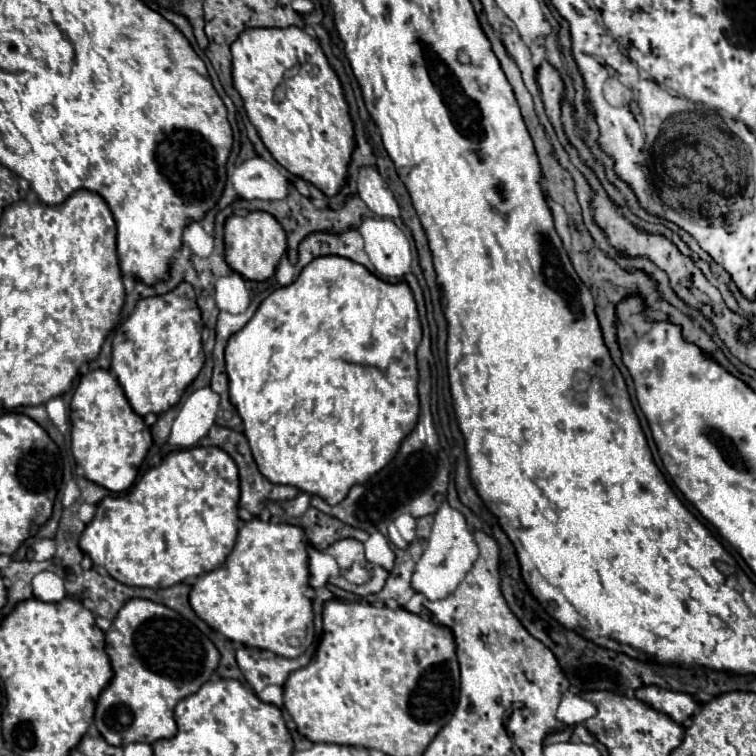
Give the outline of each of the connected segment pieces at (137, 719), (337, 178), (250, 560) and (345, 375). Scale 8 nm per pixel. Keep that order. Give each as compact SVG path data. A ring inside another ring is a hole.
M129 599L121 607L119 619L115 617L111 629L105 633L105 651L111 659L115 675L97 699L95 725L103 739L115 747L121 743L129 745L141 741L151 745L159 739L171 739L177 733L177 723L173 717L175 705L183 697L199 691L199 687L211 679L221 657L211 639L205 637L191 621L185 621L185 617L181 617L177 611L149 599Z
M299 27L287 29L247 29L231 47L233 85L245 103L249 121L257 127L265 147L295 177L301 177L321 189L325 195L337 195L349 179L349 163L355 151L355 131L349 105L339 77L329 65L319 41Z
M257 517L243 523L235 541L233 551L225 559L223 567L209 573L207 579L201 575L191 589L189 603L193 611L215 631L223 633L227 639L237 641L247 647L267 649L281 657L297 657L301 655L315 637L313 629L313 605L307 597L309 589L309 557L307 557L307 541L305 531L297 525L289 523L265 523Z
M329 255L329 257L317 257L313 259L287 287L275 289L257 309L253 319L239 331L229 337L227 349L225 349L225 363L227 363L227 377L229 377L229 397L235 409L239 411L243 419L243 427L247 423L247 441L253 451L253 459L259 467L259 471L271 481L279 485L293 485L299 491L305 491L309 495L319 495L329 505L341 503L349 489L357 483L369 481L377 471L381 471L399 451L401 441L415 429L417 417L419 417L419 395L417 395L417 361L415 351L421 341L421 323L415 309L415 299L405 281L401 283L385 283L379 277L375 277L371 271L367 271L363 265Z

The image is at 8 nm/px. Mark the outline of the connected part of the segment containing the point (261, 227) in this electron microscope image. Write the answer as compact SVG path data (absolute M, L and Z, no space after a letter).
M247 213L245 217L231 215L225 223L225 261L249 281L267 281L275 275L281 257L287 253L287 237L283 227L269 213Z

